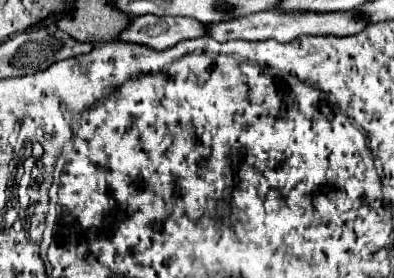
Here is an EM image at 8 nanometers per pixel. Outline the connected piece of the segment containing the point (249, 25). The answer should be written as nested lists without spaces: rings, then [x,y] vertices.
[[[277,10],[269,12],[257,12],[253,16],[241,16],[237,20],[223,20],[221,24],[207,24],[209,28],[209,38],[217,42],[227,42],[227,40],[269,40],[275,38],[279,42],[291,42],[297,36],[305,34],[333,34],[333,36],[347,36],[347,34],[357,34],[365,28],[365,20],[359,20],[353,16],[353,12],[331,12],[331,14],[315,14],[315,12],[291,12],[283,14]]]

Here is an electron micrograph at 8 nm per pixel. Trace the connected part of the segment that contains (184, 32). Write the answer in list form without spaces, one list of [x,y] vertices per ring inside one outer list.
[[[137,16],[131,18],[129,26],[119,32],[119,42],[145,44],[153,50],[165,50],[175,46],[181,40],[205,36],[205,24],[189,18],[173,18],[173,16]]]

